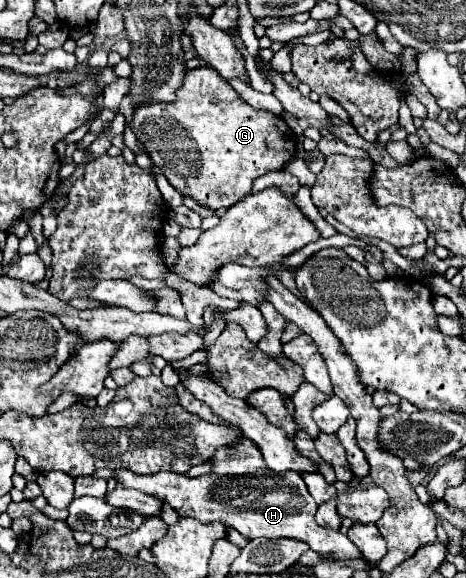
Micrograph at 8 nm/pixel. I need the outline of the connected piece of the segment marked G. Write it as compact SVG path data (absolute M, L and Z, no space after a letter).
M212 67L190 69L184 77L184 85L178 89L176 103L154 103L138 107L130 129L136 133L138 141L146 145L154 165L166 175L170 185L184 197L194 197L202 207L208 209L228 209L252 191L254 179L270 171L280 171L296 155L294 131L282 117L250 107L226 79L222 79Z

